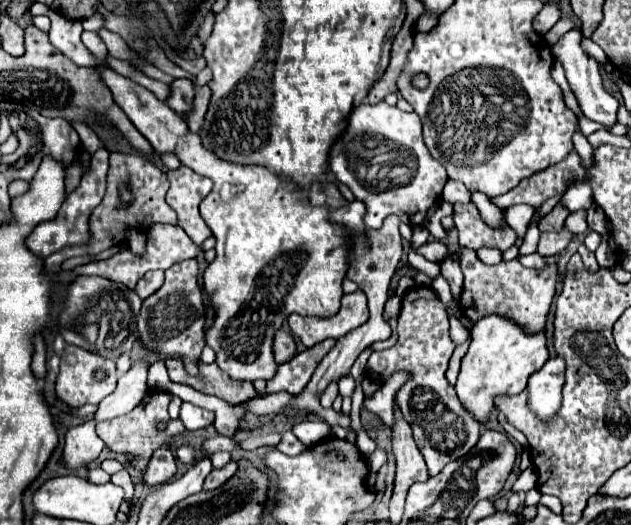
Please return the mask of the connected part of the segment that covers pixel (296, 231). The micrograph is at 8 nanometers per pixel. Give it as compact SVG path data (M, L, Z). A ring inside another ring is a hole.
M82 32L82 42L84 46L90 50L90 54L96 58L98 66L94 66L94 70L98 70L102 82L110 88L112 92L112 98L114 102L126 112L126 116L130 118L130 122L138 128L138 132L154 146L156 152L176 152L180 162L190 166L194 172L202 174L202 176L208 176L212 182L214 182L214 188L212 192L202 200L200 204L200 214L206 222L206 226L212 230L212 236L216 238L216 258L208 264L208 268L204 270L204 276L202 276L202 284L204 284L204 292L208 294L208 300L210 300L210 306L214 308L214 322L210 328L206 328L204 332L204 340L206 340L206 346L210 346L214 352L216 352L216 364L232 378L232 380L246 380L246 382L254 382L254 380L270 380L274 378L276 374L276 360L274 360L274 352L272 352L272 342L274 342L274 334L276 330L282 328L284 320L290 316L290 314L300 314L300 316L318 316L318 318L328 318L330 314L336 314L336 310L340 308L340 298L342 298L342 280L344 280L344 274L346 274L346 268L348 268L348 250L350 250L350 230L346 228L340 228L340 226L334 226L326 220L326 214L328 210L324 206L310 206L308 202L308 196L302 194L298 188L296 190L288 190L288 182L284 184L274 172L270 172L268 168L264 166L236 166L236 164L228 164L220 158L216 158L210 150L204 150L202 142L200 142L200 136L198 134L192 134L186 126L186 122L182 120L182 116L178 116L174 110L170 110L162 100L158 100L150 90L146 90L144 86L138 86L136 82L132 82L130 78L124 78L122 74L114 72L110 66L106 66L106 58L108 58L108 50L106 50L106 44L102 42L102 38L96 34L96 32Z

